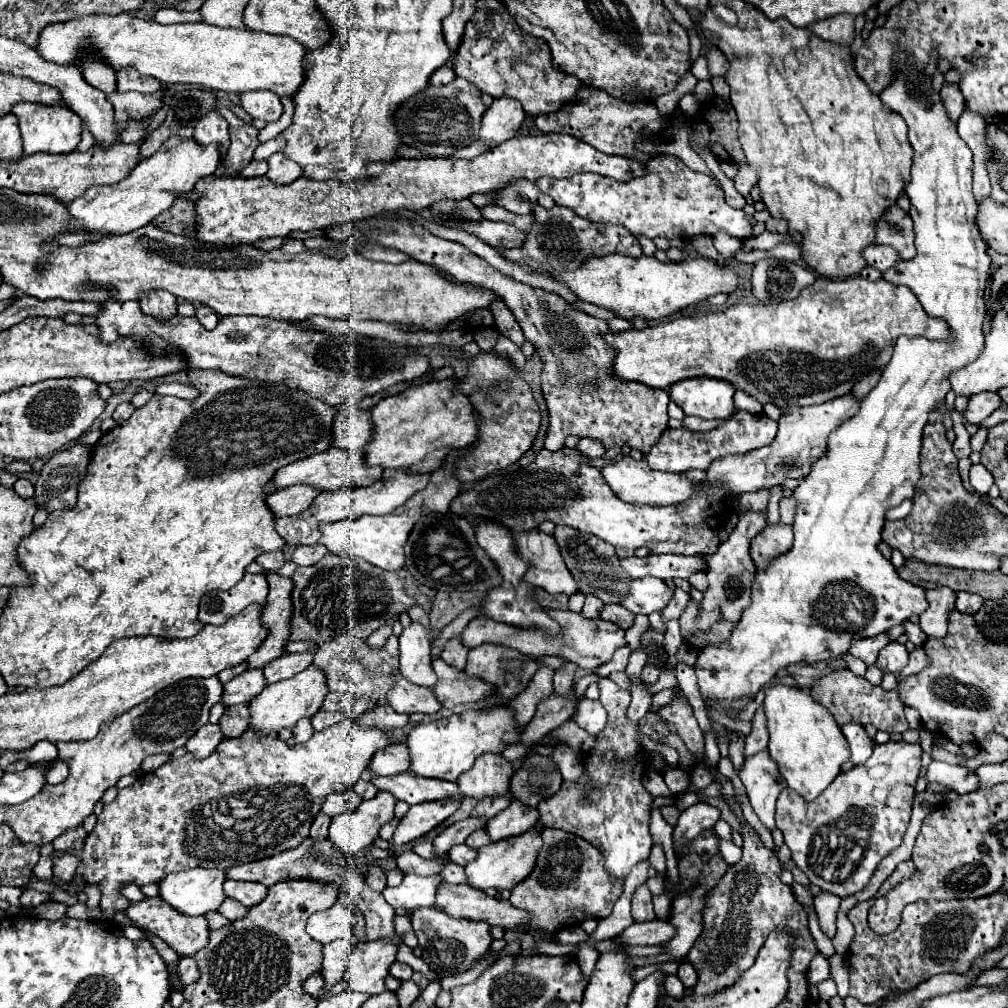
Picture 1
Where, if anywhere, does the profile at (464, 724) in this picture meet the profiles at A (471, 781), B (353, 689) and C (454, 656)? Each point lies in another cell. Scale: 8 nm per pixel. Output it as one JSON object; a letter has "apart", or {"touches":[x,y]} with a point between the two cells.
{"A":{"touches":[475,760]},"B":"apart","C":"apart"}

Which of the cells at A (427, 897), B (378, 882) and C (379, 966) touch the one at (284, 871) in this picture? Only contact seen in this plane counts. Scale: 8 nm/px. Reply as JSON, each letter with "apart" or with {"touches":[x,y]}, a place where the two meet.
{"A":{"touches":[387,901]},"B":{"touches":[371,886]},"C":{"touches":[382,938]}}

